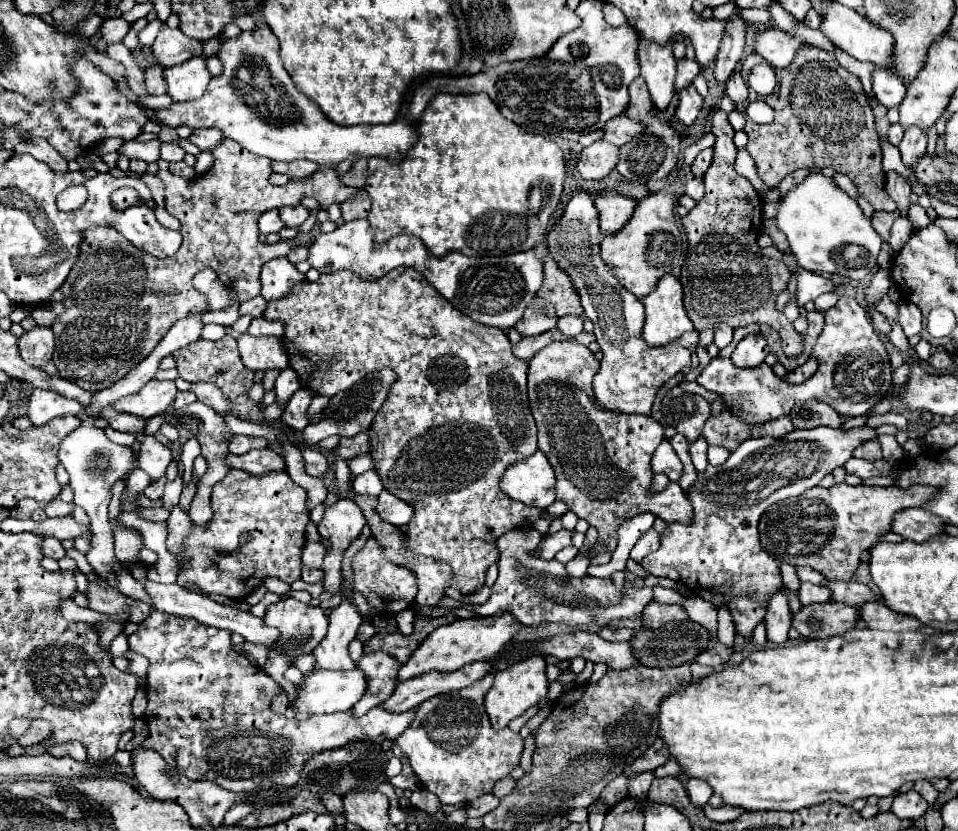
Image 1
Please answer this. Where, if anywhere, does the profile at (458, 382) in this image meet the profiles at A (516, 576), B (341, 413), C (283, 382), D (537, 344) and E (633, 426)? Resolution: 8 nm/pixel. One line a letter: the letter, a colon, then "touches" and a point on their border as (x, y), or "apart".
A: touches (506, 533)
B: touches (363, 378)
C: touches (296, 374)
D: touches (517, 356)
E: touches (529, 407)

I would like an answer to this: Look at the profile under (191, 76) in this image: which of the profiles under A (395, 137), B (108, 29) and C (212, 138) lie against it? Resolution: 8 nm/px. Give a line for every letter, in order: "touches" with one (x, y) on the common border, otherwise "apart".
A: touches (198, 97)
B: apart
C: apart

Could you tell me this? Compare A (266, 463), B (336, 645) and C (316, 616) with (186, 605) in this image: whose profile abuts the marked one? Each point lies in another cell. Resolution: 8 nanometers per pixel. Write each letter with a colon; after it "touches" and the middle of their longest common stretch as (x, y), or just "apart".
A: apart
B: apart
C: touches (276, 630)

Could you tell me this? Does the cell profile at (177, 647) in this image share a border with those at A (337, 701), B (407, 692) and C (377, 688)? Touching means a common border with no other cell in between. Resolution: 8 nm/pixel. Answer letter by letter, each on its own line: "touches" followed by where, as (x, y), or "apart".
A: touches (327, 713)
B: touches (395, 712)
C: touches (365, 712)

